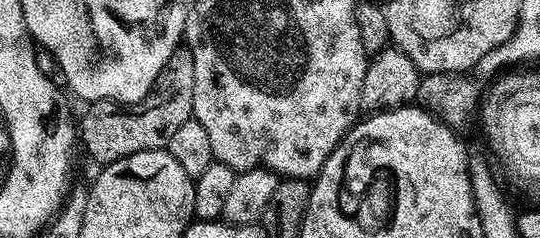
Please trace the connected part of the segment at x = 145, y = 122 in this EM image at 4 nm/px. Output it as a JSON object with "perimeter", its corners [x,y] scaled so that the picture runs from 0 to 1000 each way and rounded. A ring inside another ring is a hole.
{"perimeter":[[[331,193],[311,244],[304,294],[289,328],[285,374],[278,382],[259,429],[250,437],[220,437],[209,420],[176,420],[165,441],[167,454],[148,487],[148,605],[159,618],[159,639],[170,668],[181,672],[183,693],[206,689],[237,647],[272,639],[291,622],[306,626],[311,580],[326,563],[331,529],[341,529],[359,483],[356,445],[356,361],[363,361],[363,277],[356,261],[356,227],[350,202]]]}

